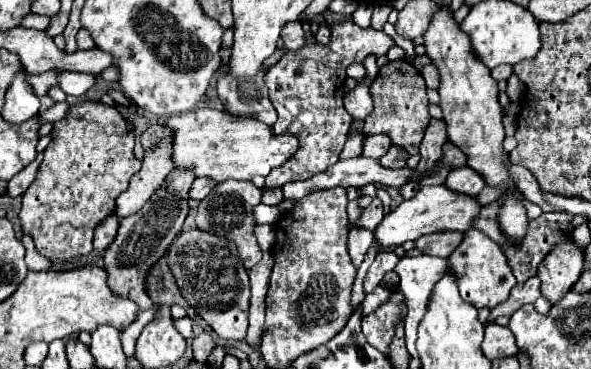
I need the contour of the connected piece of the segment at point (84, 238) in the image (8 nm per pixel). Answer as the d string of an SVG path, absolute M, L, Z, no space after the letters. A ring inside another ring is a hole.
M80 99L70 105L64 119L54 123L52 141L44 151L44 161L38 169L36 181L28 187L22 197L20 223L34 239L34 245L40 255L50 261L68 261L92 251L92 233L96 225L114 213L116 197L128 189L132 175L140 169L140 161L134 155L136 135L134 127L124 119L124 115L110 105L104 105L96 99Z

